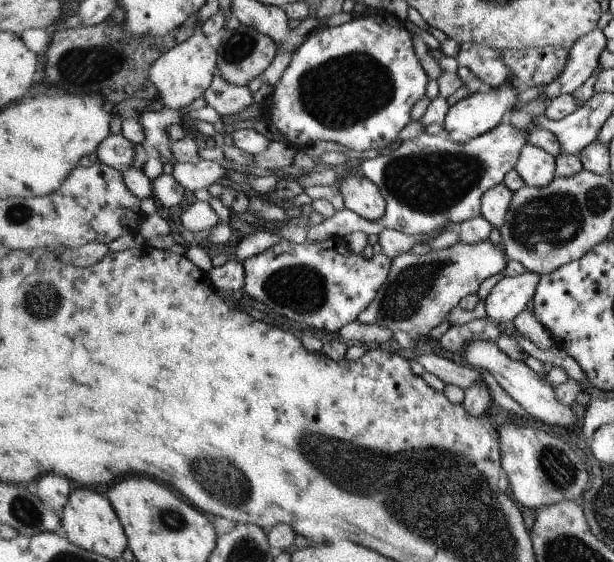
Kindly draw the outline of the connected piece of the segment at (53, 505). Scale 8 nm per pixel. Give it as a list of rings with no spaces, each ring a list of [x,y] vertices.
[[[48,474],[38,482],[36,493],[51,509],[62,516],[75,487],[76,484],[72,484],[68,478],[62,478],[58,474]]]

